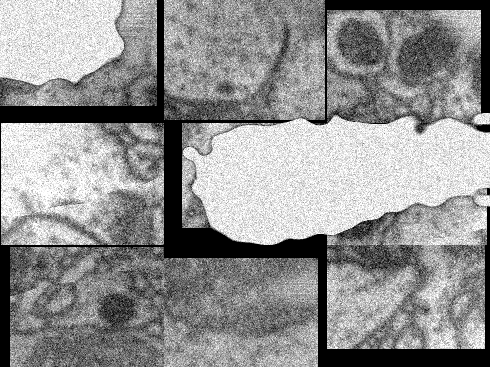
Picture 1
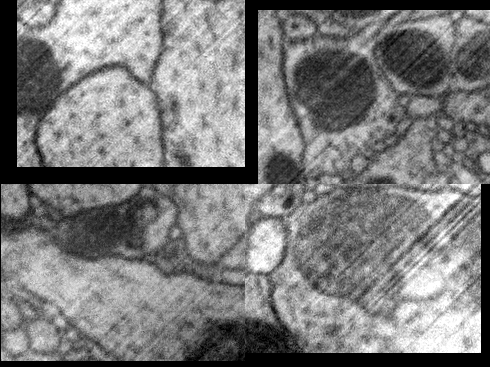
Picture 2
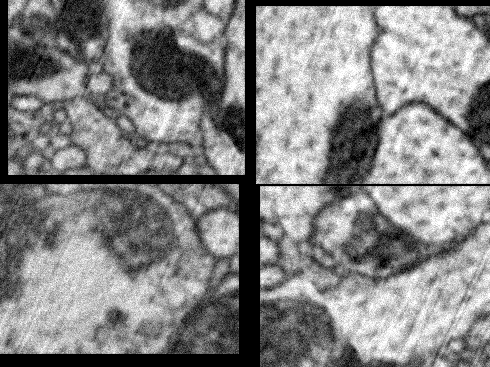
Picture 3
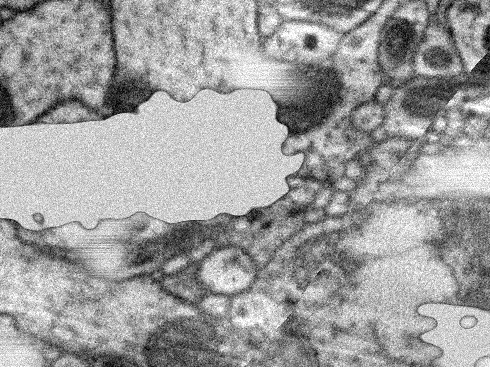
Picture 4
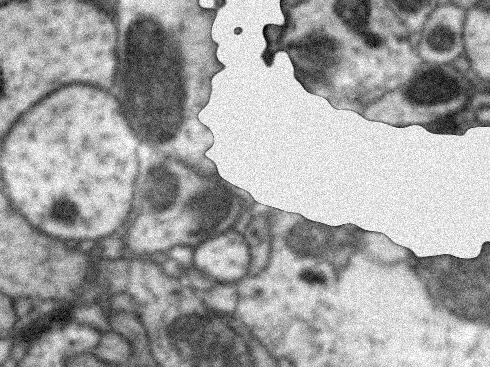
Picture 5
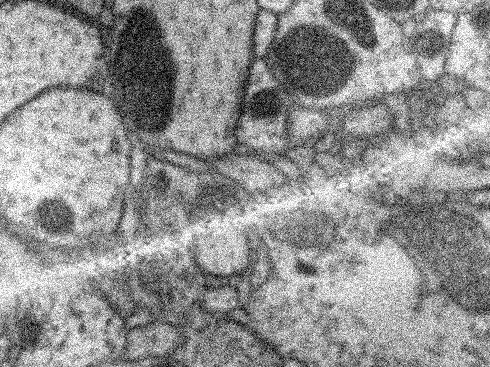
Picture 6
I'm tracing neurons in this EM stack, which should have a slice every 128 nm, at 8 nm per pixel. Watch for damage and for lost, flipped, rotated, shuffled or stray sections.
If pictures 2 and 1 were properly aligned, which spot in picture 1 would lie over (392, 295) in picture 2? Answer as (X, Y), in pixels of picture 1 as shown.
(229, 320)

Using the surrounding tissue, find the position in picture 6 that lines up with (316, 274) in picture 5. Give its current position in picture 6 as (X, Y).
(324, 270)

